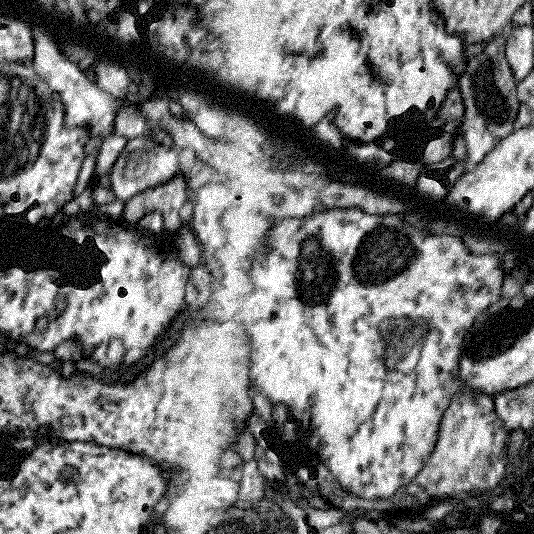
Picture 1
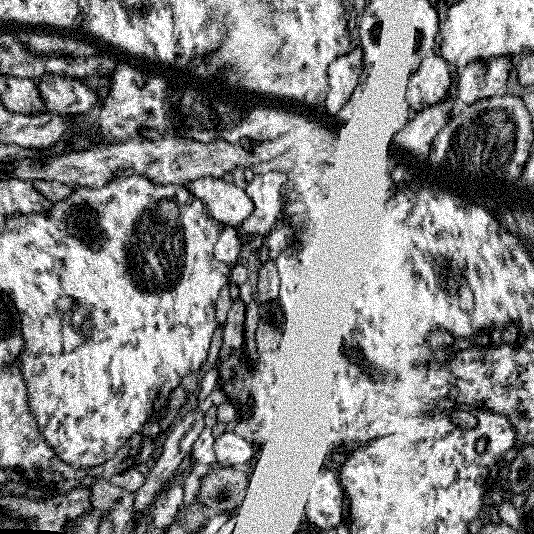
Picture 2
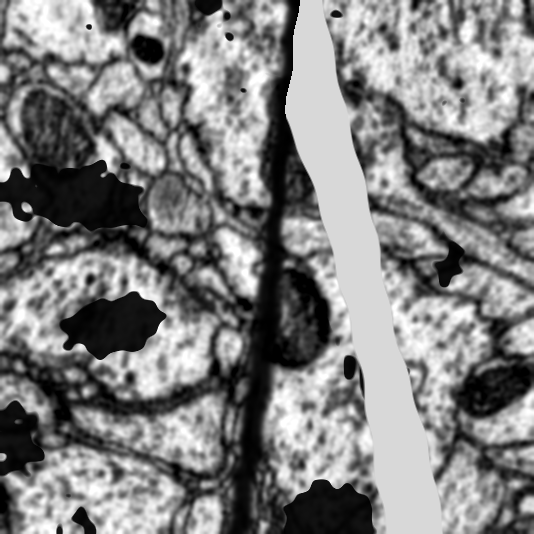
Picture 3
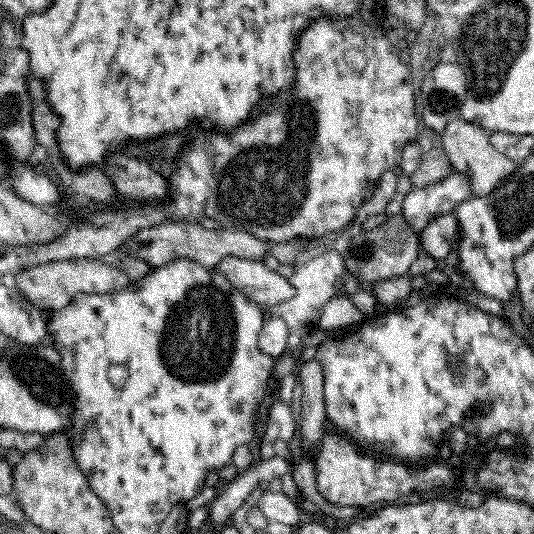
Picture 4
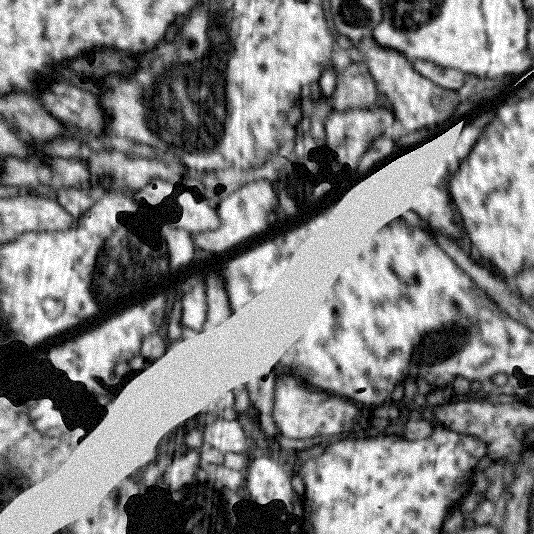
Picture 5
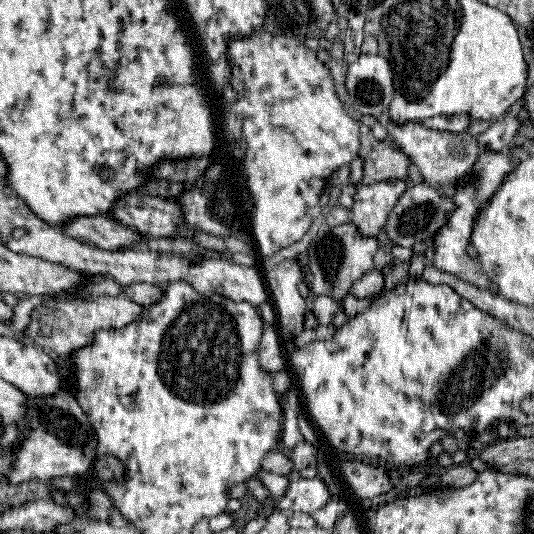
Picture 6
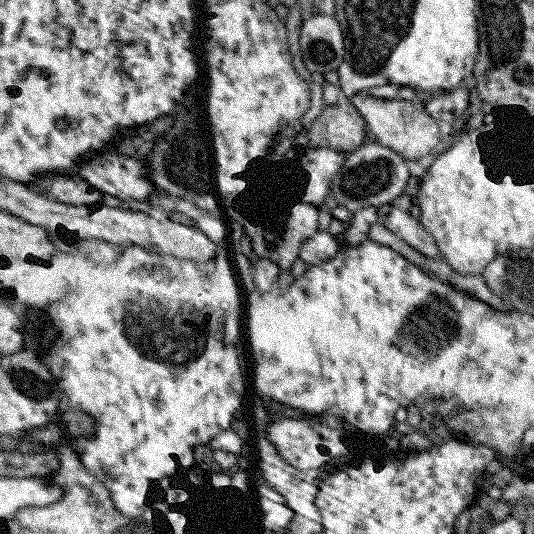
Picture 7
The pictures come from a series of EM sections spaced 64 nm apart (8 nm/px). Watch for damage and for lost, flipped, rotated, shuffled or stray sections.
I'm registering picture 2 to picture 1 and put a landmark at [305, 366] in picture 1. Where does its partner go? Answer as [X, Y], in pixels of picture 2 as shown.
[169, 335]

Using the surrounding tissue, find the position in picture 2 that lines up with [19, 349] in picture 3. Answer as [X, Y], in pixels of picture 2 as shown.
[499, 328]

